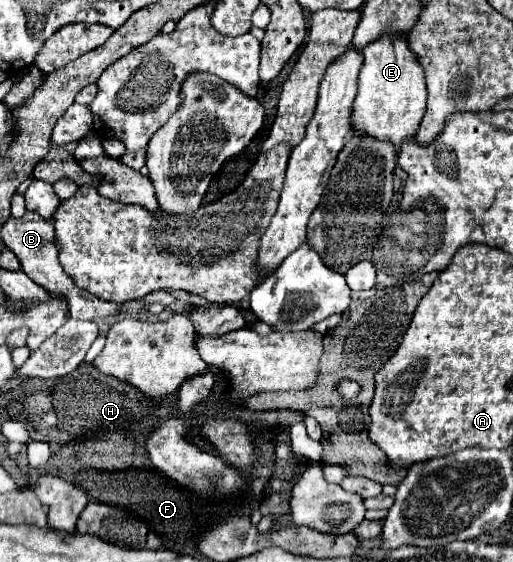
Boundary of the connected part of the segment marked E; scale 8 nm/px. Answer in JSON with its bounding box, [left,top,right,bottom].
[351,33,425,147]

